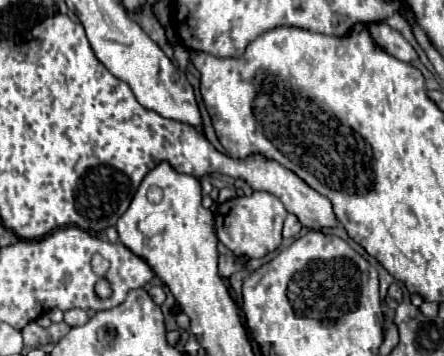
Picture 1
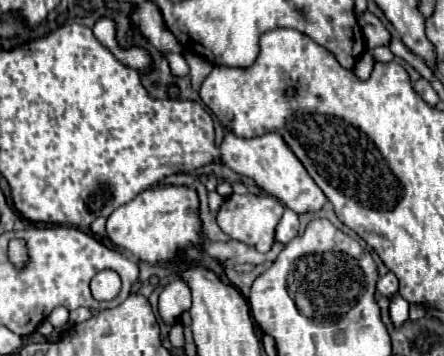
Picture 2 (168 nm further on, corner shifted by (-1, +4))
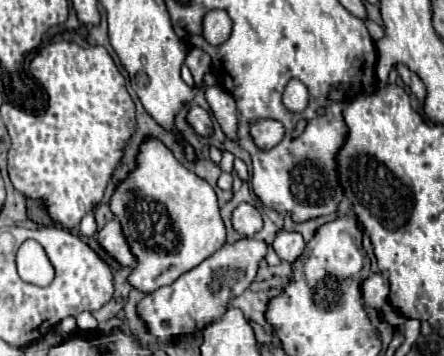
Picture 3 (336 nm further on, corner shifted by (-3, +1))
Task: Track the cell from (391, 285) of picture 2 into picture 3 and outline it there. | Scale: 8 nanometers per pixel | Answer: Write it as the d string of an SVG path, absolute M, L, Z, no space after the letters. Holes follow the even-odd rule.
M380 273L370 275L362 283L362 293L364 293L364 303L368 307L382 307L390 295L390 281L386 277L382 277Z

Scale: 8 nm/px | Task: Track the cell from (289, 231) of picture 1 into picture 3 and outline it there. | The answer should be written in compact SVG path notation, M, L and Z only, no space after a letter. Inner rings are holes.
M280 229L272 241L272 247L274 251L278 253L280 259L284 261L294 261L300 257L300 253L304 251L304 239L298 231L284 231Z

